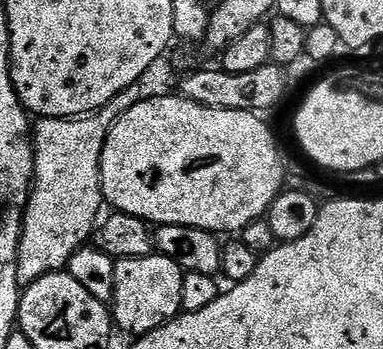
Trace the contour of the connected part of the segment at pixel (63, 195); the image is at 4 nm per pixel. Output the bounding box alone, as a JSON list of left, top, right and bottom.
[19,85,141,284]

